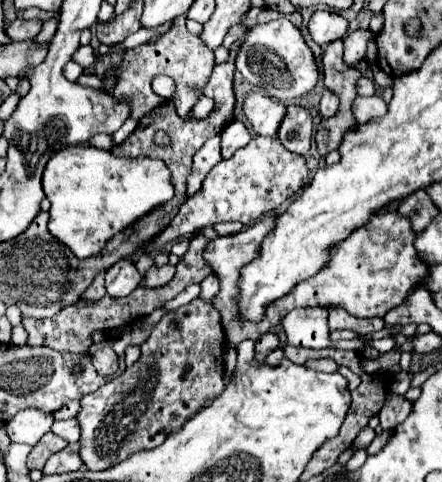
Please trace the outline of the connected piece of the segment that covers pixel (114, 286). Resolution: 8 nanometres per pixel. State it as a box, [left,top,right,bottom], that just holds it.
[105,258,143,298]

